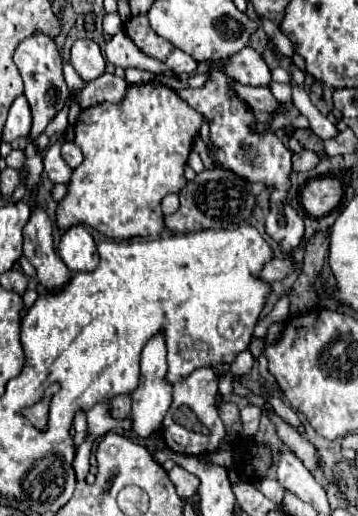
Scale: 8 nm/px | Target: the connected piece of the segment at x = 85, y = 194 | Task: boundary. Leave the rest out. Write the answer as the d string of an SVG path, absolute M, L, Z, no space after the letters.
M159 81L131 85L127 99L119 105L99 103L83 109L75 121L73 139L73 143L83 151L83 163L73 169L67 183L67 195L57 203L57 227L65 231L75 225L87 225L111 239L157 237L165 229L161 199L167 193L179 193L185 185L183 169L201 123L203 115L191 109L173 89Z

